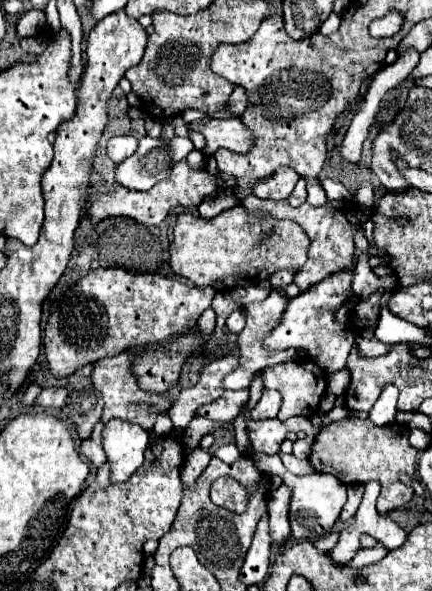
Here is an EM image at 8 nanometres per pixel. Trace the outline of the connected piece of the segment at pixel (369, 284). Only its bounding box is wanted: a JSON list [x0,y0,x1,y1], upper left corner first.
[352,221,398,297]

